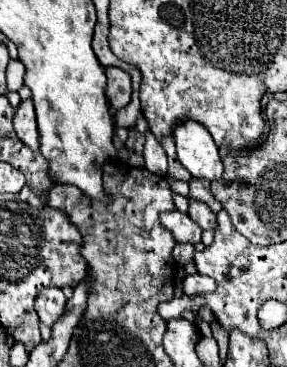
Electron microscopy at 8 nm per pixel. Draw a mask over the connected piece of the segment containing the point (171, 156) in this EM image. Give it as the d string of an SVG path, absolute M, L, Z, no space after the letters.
M170 149L170 153L166 153L166 155L168 155L168 175L174 179L180 179L180 181L190 181L192 175L176 159L176 149Z

